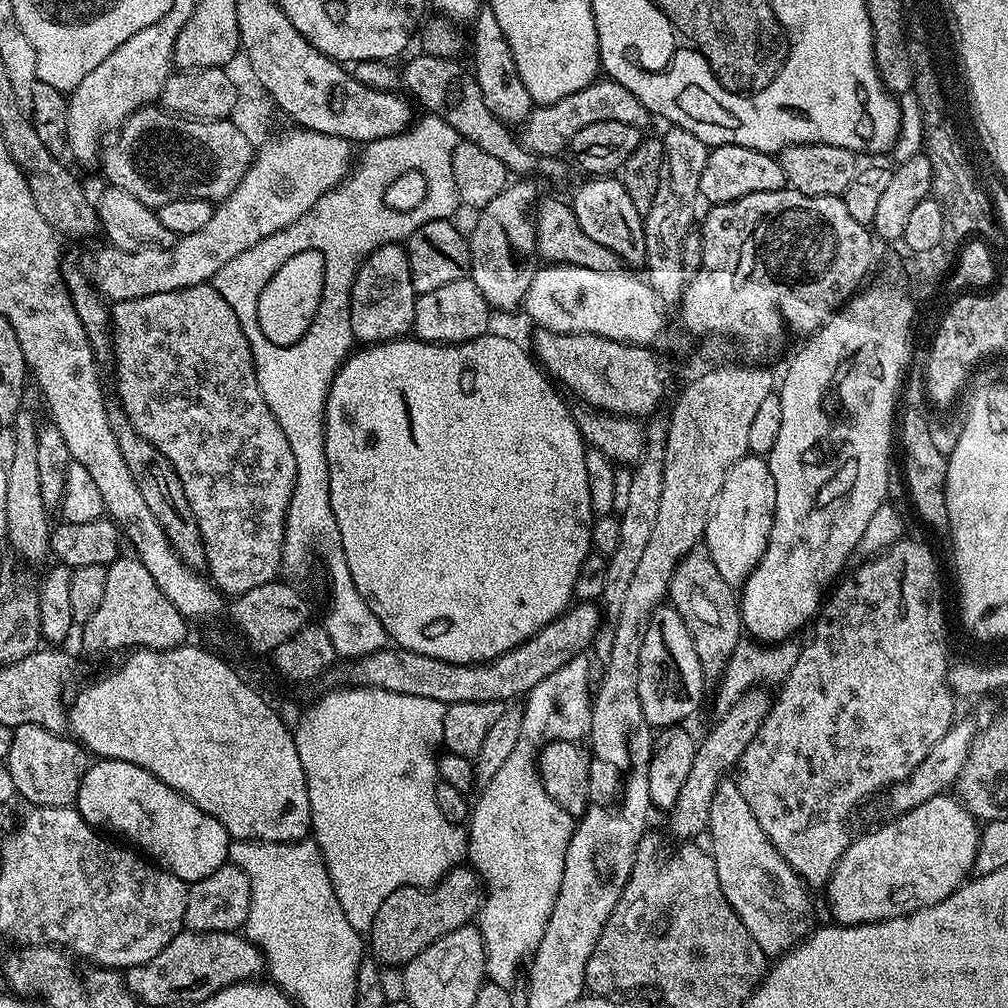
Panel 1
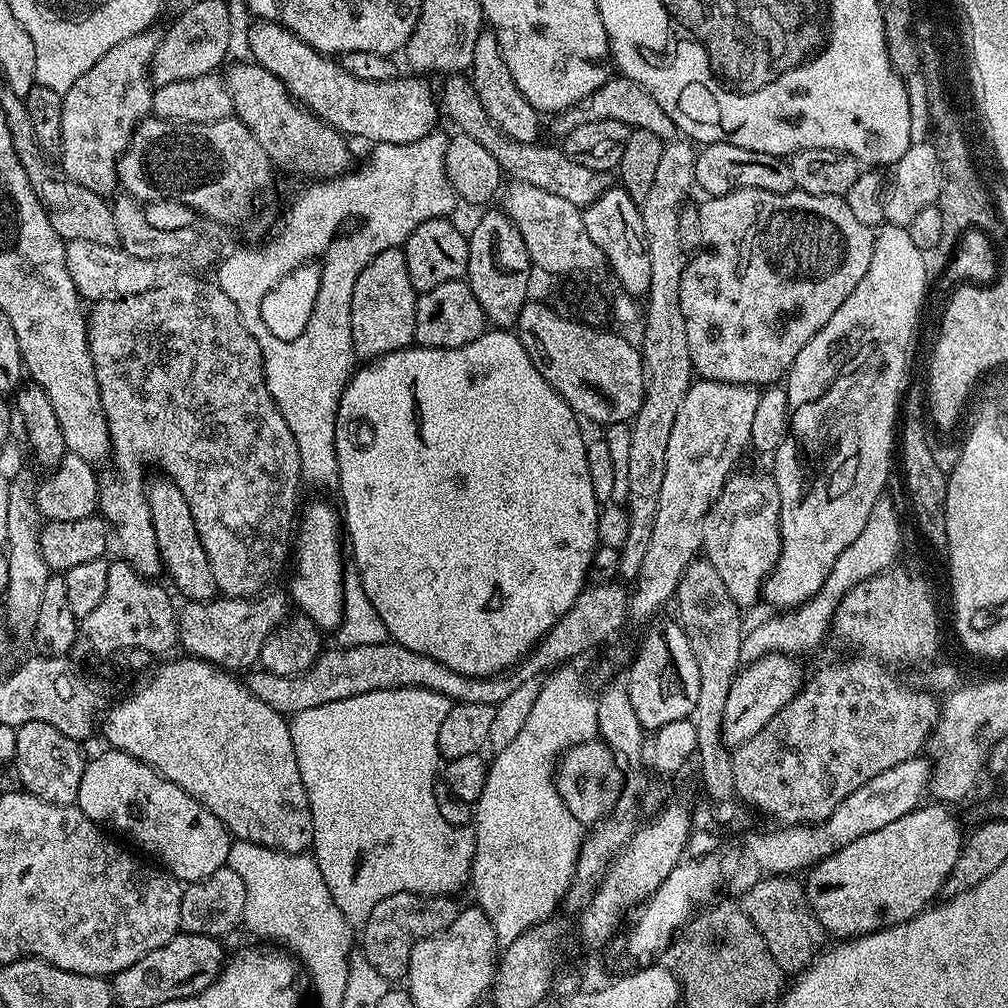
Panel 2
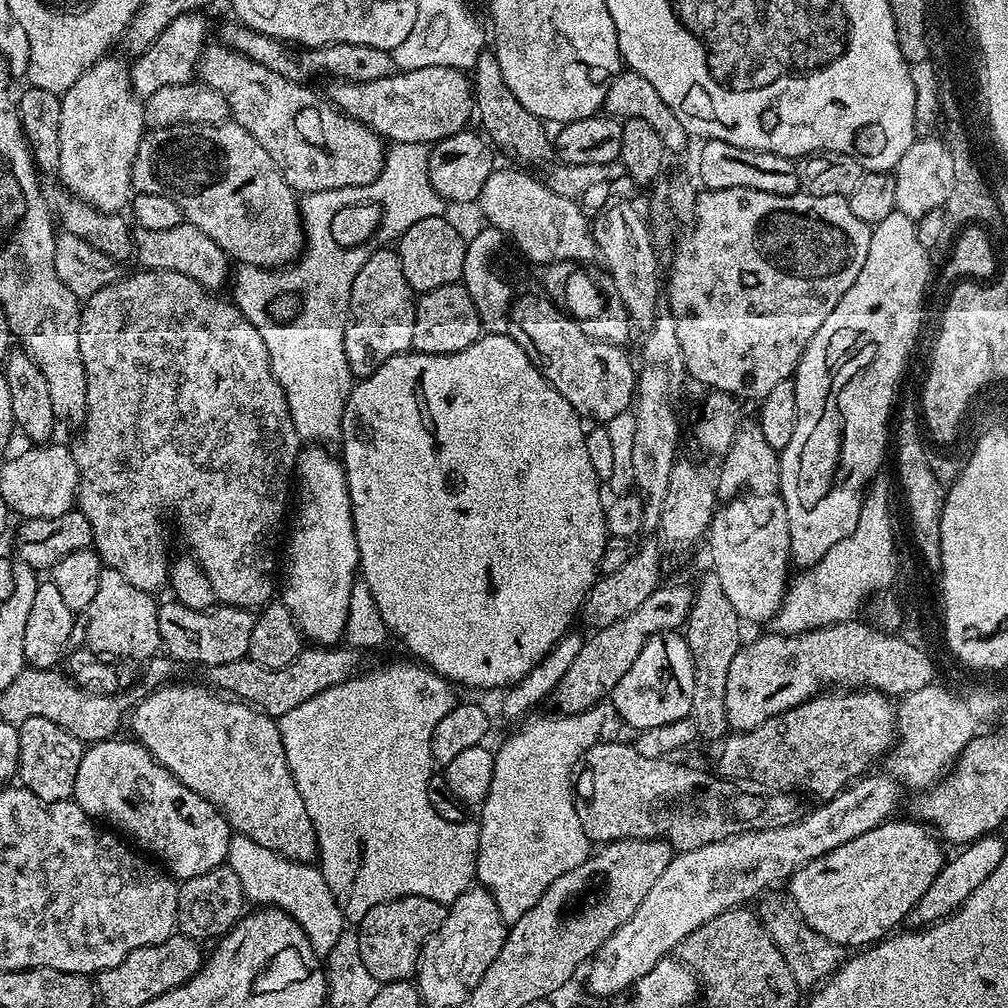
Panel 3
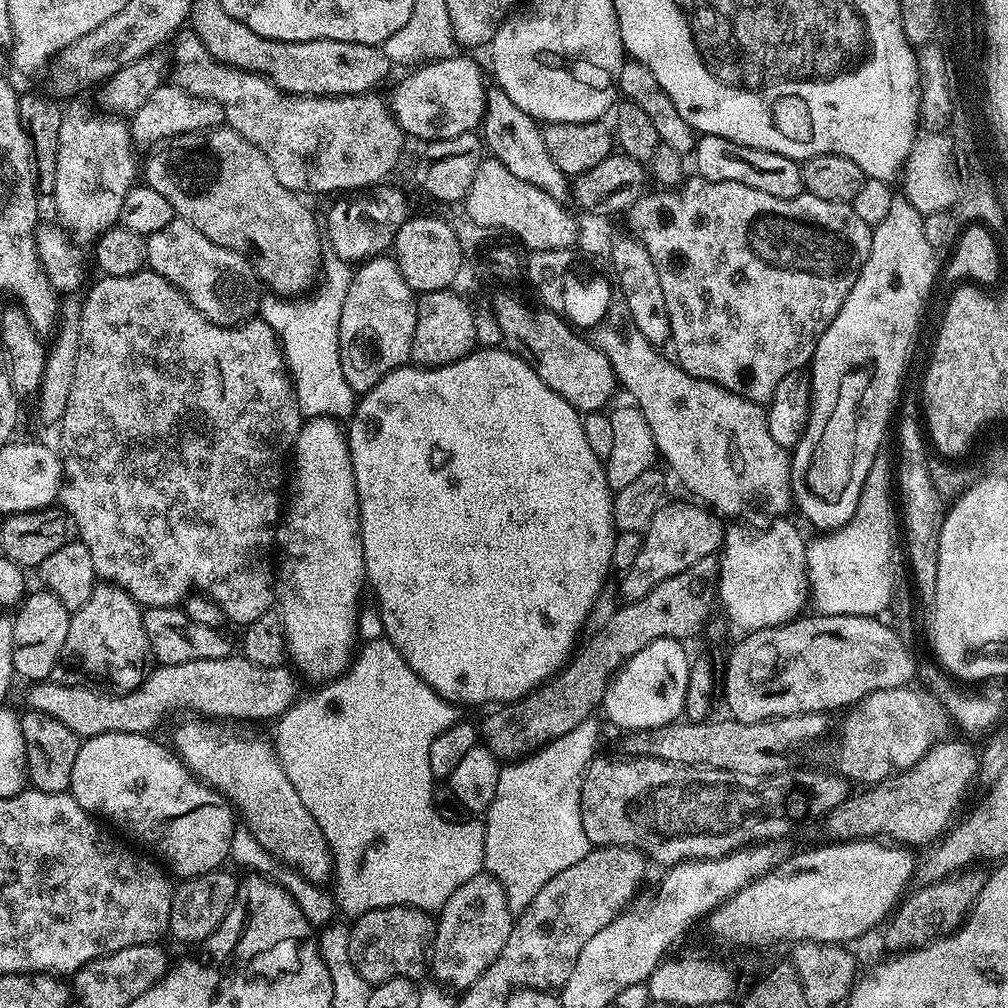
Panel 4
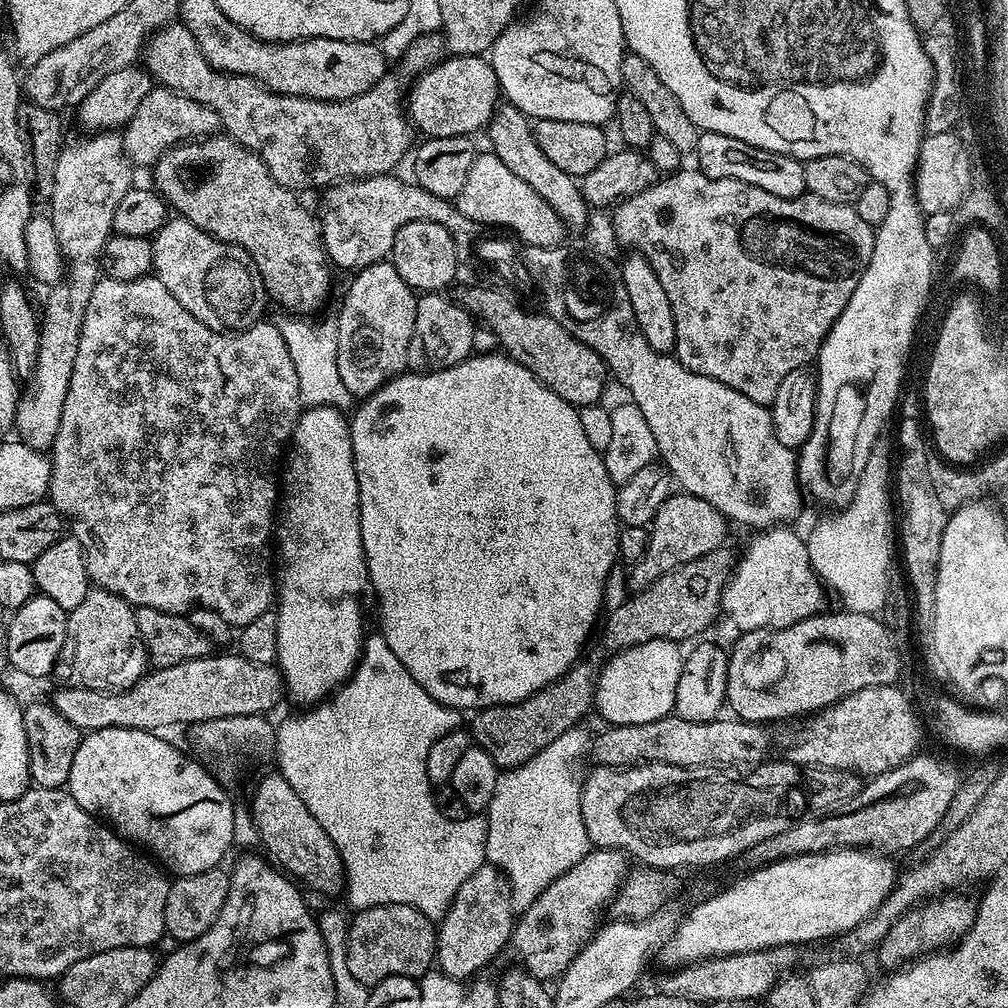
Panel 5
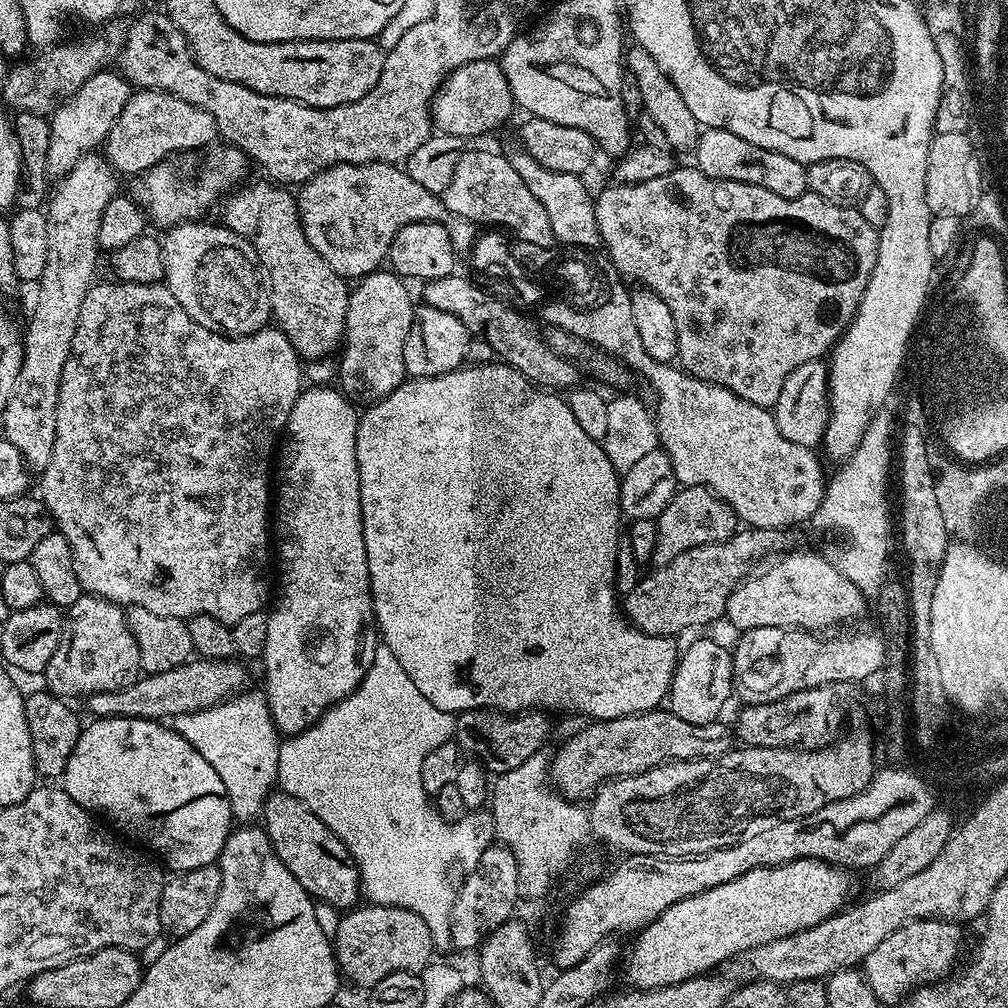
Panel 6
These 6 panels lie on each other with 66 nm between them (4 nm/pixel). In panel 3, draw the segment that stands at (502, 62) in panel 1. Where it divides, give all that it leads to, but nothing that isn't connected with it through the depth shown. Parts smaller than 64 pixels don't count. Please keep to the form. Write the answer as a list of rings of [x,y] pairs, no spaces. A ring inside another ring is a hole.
[[[484,50],[477,60],[477,64],[471,68],[470,79],[472,81],[472,99],[474,101],[474,112],[484,123],[482,132],[485,137],[497,149],[501,148],[508,156],[513,156],[516,161],[524,166],[536,164],[543,156],[552,156],[554,144],[550,139],[550,132],[546,129],[545,121],[538,119],[514,94],[510,86],[506,86],[506,78],[502,78],[502,66],[498,66],[498,58],[495,51]],[[496,144],[497,145],[496,145]],[[524,163],[524,164],[523,164]]]

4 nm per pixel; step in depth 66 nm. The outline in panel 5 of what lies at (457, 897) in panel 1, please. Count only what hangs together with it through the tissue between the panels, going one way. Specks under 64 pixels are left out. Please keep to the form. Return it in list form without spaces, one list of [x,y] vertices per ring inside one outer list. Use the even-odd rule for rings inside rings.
[[[379,904],[359,909],[348,925],[346,963],[358,981],[375,986],[391,976],[421,978],[433,967],[437,925],[405,904]]]

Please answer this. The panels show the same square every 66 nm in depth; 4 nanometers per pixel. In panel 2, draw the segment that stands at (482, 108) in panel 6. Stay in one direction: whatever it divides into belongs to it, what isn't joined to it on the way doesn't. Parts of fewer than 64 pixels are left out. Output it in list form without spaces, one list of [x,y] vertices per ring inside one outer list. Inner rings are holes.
[[[266,19],[256,23],[260,24],[248,32],[251,59],[282,81],[293,100],[336,131],[343,132],[345,137],[361,136],[364,140],[372,140],[373,145],[409,144],[429,136],[437,127],[437,93],[419,75],[407,74],[394,80],[366,82],[362,78],[354,78],[343,63],[336,61],[335,64],[331,55],[302,42],[302,38],[295,36],[283,24]]]

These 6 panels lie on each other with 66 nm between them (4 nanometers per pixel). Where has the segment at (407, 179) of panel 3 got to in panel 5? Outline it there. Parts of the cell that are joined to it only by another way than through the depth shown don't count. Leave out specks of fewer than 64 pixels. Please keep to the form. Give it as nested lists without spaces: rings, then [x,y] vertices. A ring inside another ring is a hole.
[[[300,314],[285,315],[284,321],[279,321],[278,327],[286,342],[286,350],[290,350],[290,362],[294,362],[294,370],[300,383],[300,398],[305,405],[317,408],[347,409],[348,403],[353,403],[354,397],[342,386],[342,378],[338,378],[338,346],[336,345],[336,325],[315,324],[315,319],[305,318]]]

